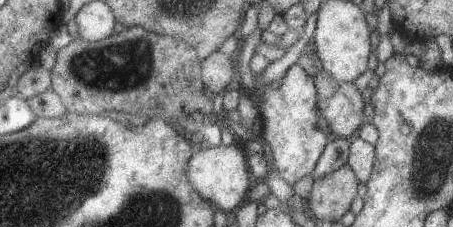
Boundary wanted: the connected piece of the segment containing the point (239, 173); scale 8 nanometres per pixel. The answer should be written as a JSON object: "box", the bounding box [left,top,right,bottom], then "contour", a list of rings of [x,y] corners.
{"box":[184,143,251,211],"contour":[[[239,143],[227,147],[222,144],[207,148],[196,147],[192,157],[188,158],[188,165],[184,173],[192,189],[215,209],[230,211],[246,202],[244,193],[250,189],[251,183],[248,177],[247,154]]]}

